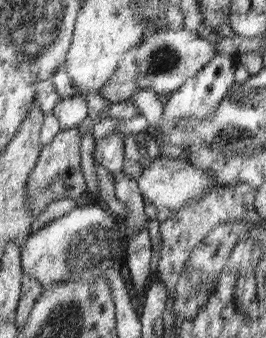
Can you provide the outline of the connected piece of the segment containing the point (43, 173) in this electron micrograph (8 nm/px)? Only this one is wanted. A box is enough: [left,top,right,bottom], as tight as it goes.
[29,128,86,219]

